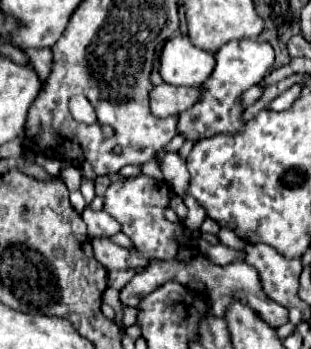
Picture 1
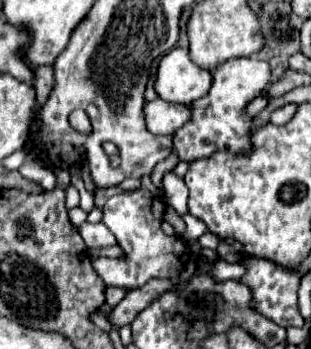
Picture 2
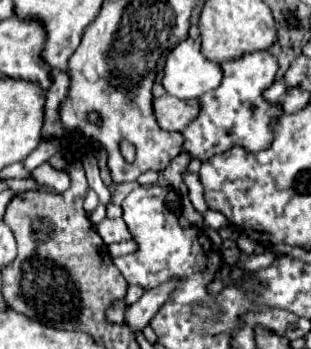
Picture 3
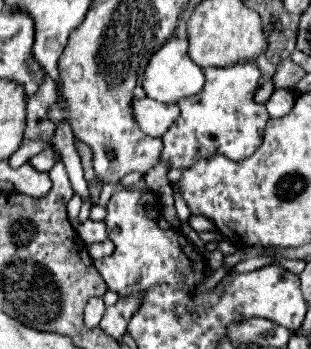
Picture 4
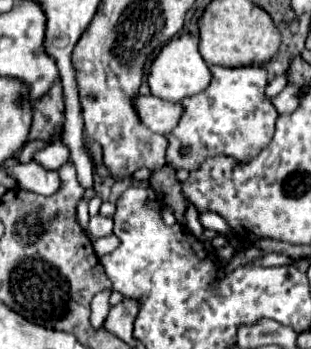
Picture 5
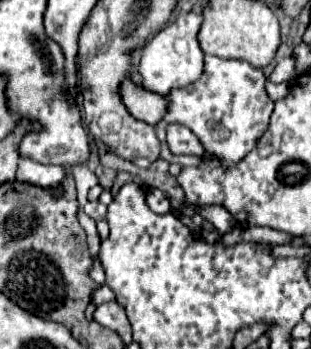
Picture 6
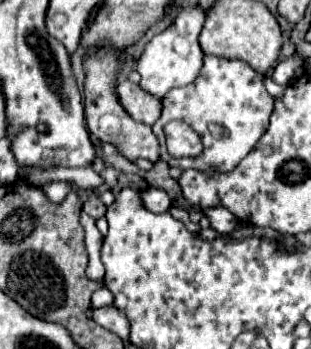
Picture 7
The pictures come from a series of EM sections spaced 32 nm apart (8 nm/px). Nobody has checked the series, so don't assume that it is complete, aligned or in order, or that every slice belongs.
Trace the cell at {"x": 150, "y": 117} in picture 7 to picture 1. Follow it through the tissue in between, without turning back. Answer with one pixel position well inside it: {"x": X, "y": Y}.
{"x": 166, "y": 101}

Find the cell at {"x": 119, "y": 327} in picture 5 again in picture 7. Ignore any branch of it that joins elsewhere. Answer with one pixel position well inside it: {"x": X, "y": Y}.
{"x": 110, "y": 318}

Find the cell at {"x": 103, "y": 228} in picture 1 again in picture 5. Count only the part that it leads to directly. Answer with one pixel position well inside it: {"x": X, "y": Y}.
{"x": 99, "y": 226}

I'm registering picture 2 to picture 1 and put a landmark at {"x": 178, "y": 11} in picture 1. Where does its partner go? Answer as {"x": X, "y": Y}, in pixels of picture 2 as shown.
{"x": 178, "y": 26}

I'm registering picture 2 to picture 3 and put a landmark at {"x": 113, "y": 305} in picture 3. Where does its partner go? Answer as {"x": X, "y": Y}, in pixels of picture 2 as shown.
{"x": 91, "y": 307}

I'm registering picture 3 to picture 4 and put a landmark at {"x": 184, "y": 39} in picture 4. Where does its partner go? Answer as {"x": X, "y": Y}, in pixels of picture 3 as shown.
{"x": 199, "y": 36}

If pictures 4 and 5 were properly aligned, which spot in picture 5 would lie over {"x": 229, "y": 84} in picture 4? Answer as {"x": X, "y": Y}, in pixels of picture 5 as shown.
{"x": 237, "y": 82}

